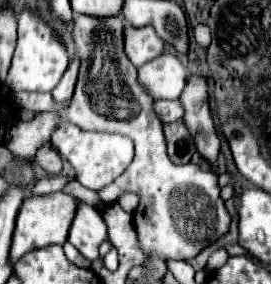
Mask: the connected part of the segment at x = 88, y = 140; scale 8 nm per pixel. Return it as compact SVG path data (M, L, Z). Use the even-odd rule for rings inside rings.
M60 122L54 132L52 132L52 146L58 150L62 158L66 158L74 170L76 180L90 188L90 190L100 190L108 182L116 180L132 162L134 156L134 144L128 136L120 134L106 134L106 132L84 132L76 128L70 122Z

